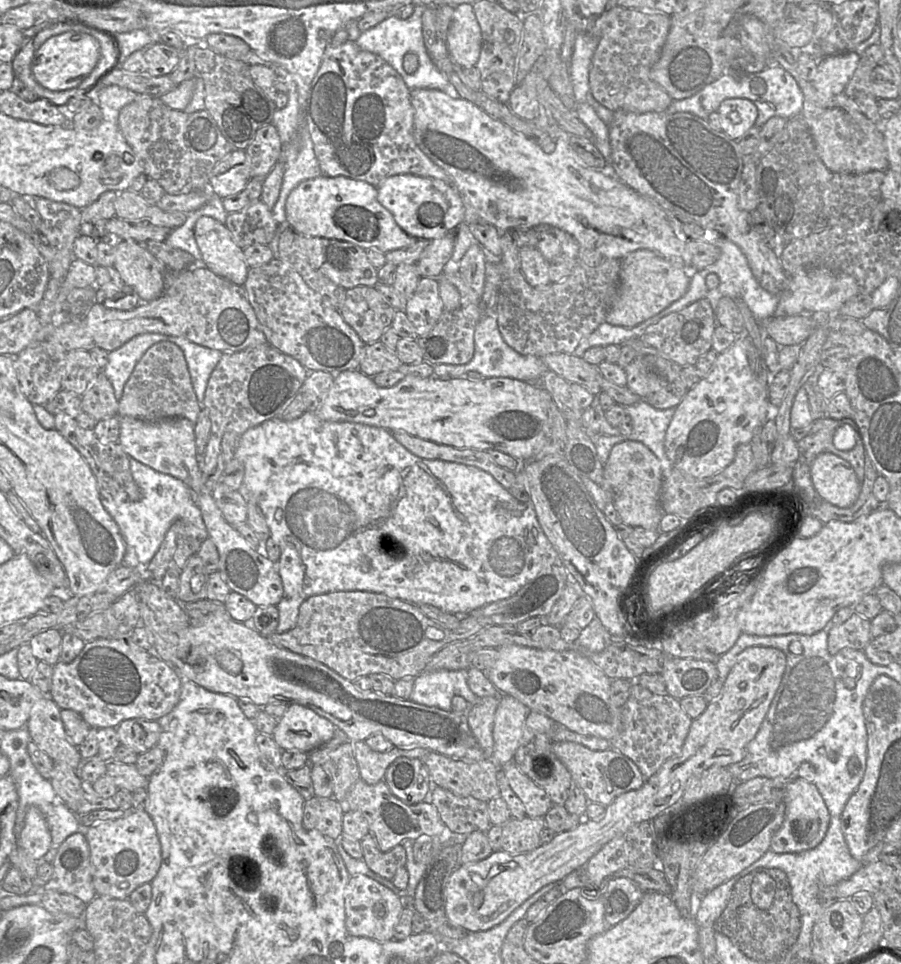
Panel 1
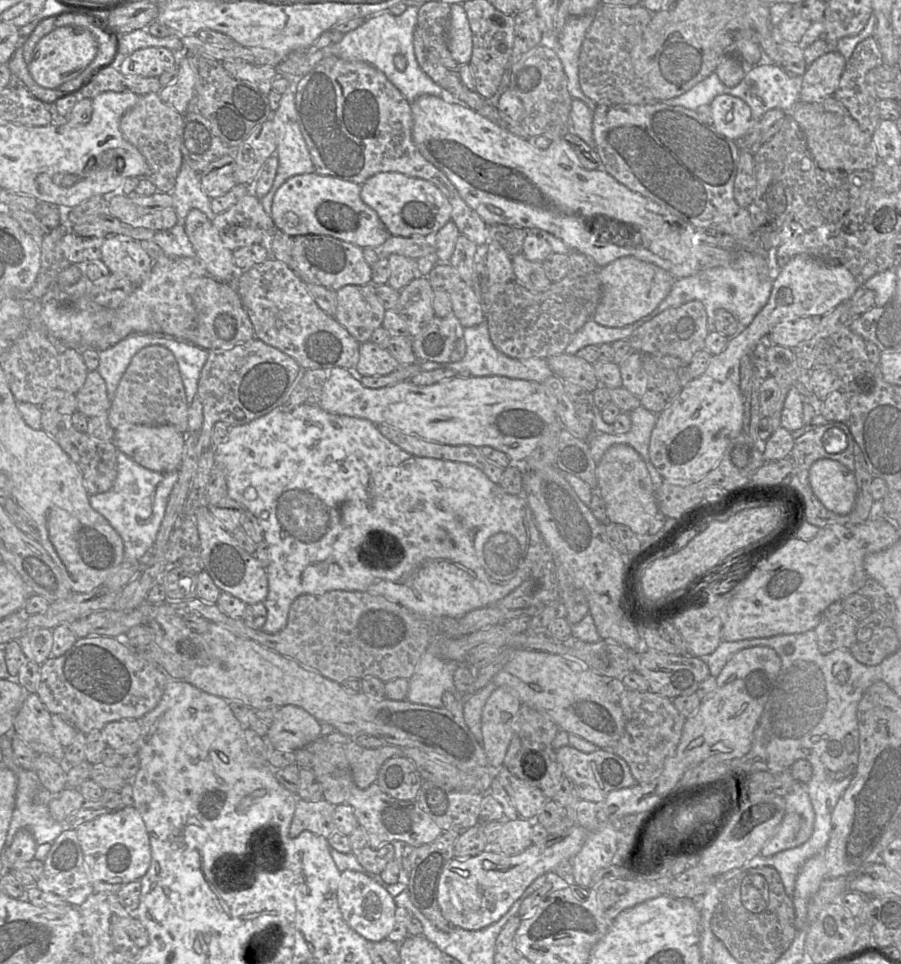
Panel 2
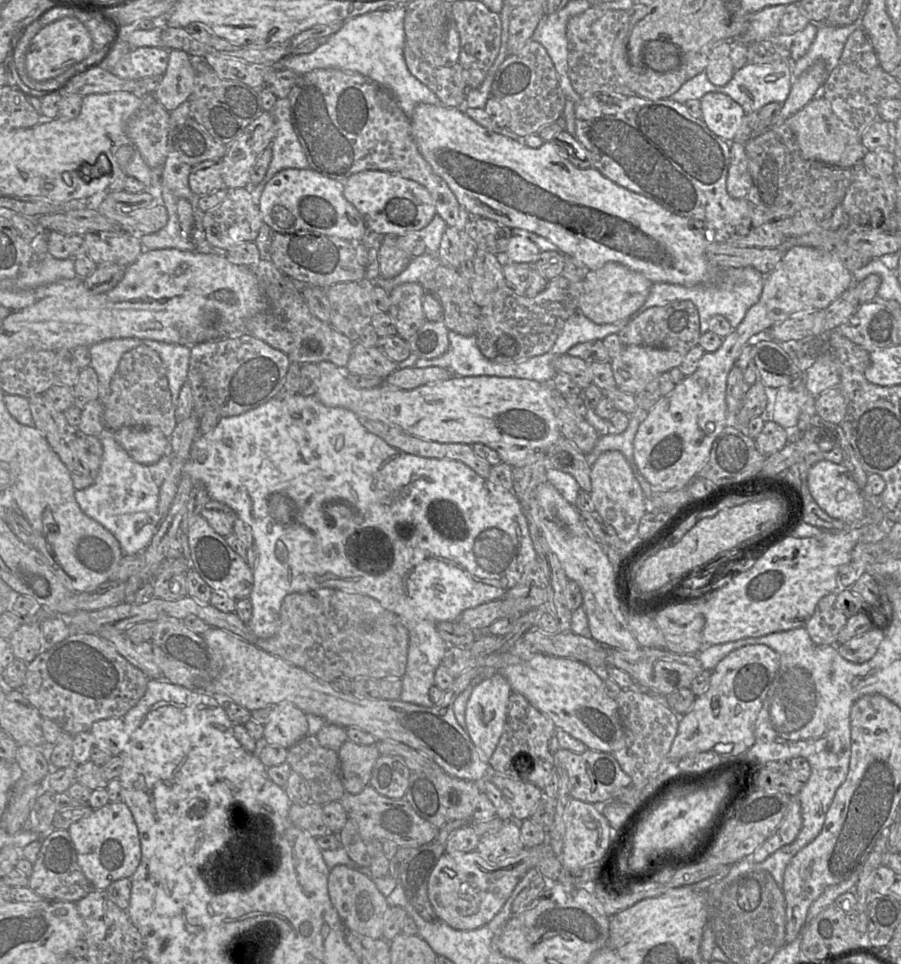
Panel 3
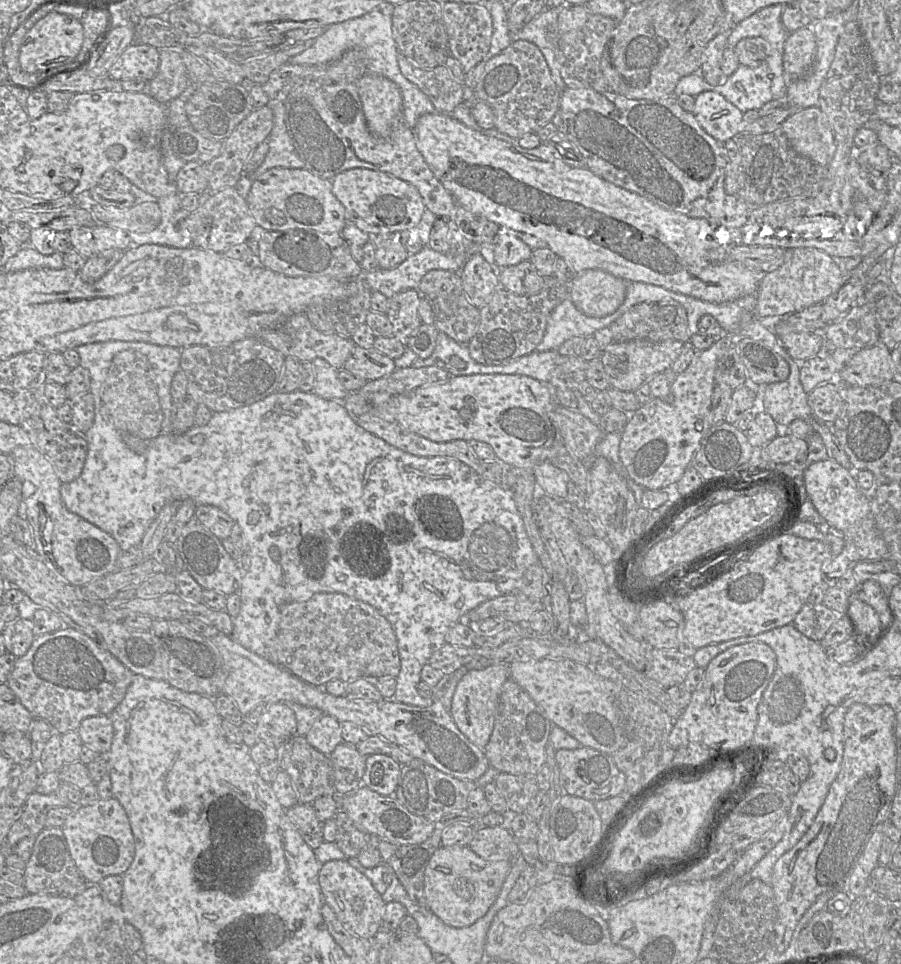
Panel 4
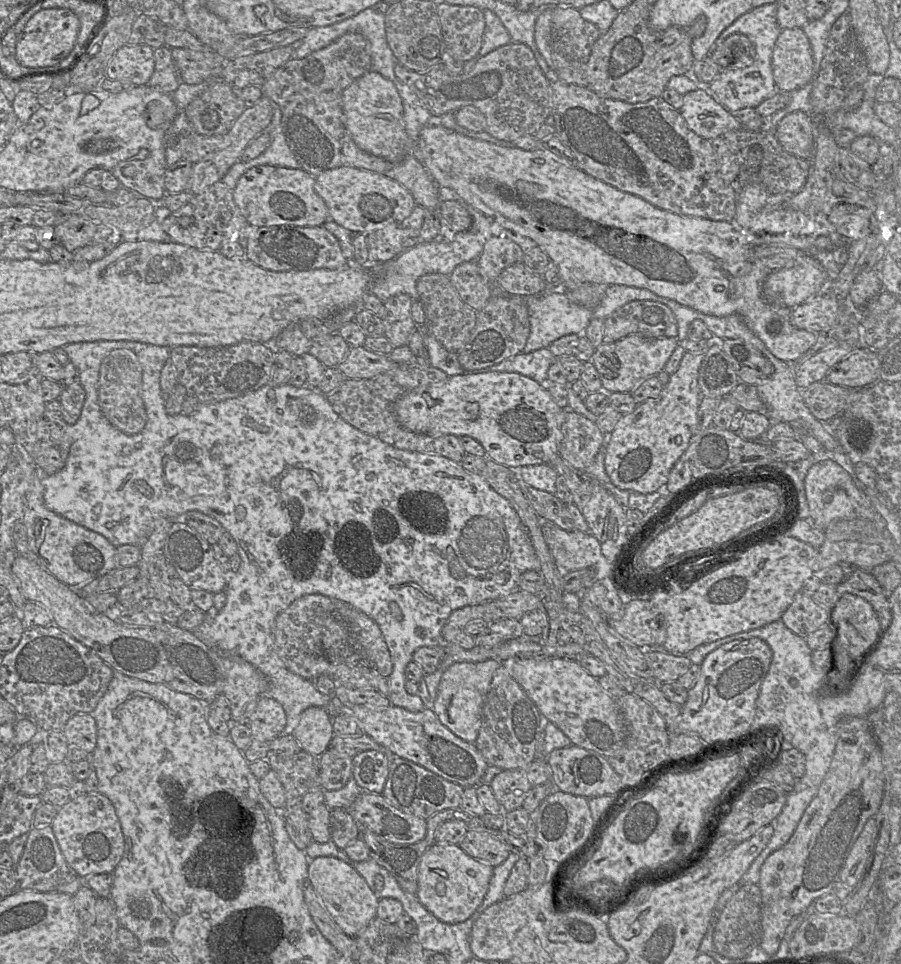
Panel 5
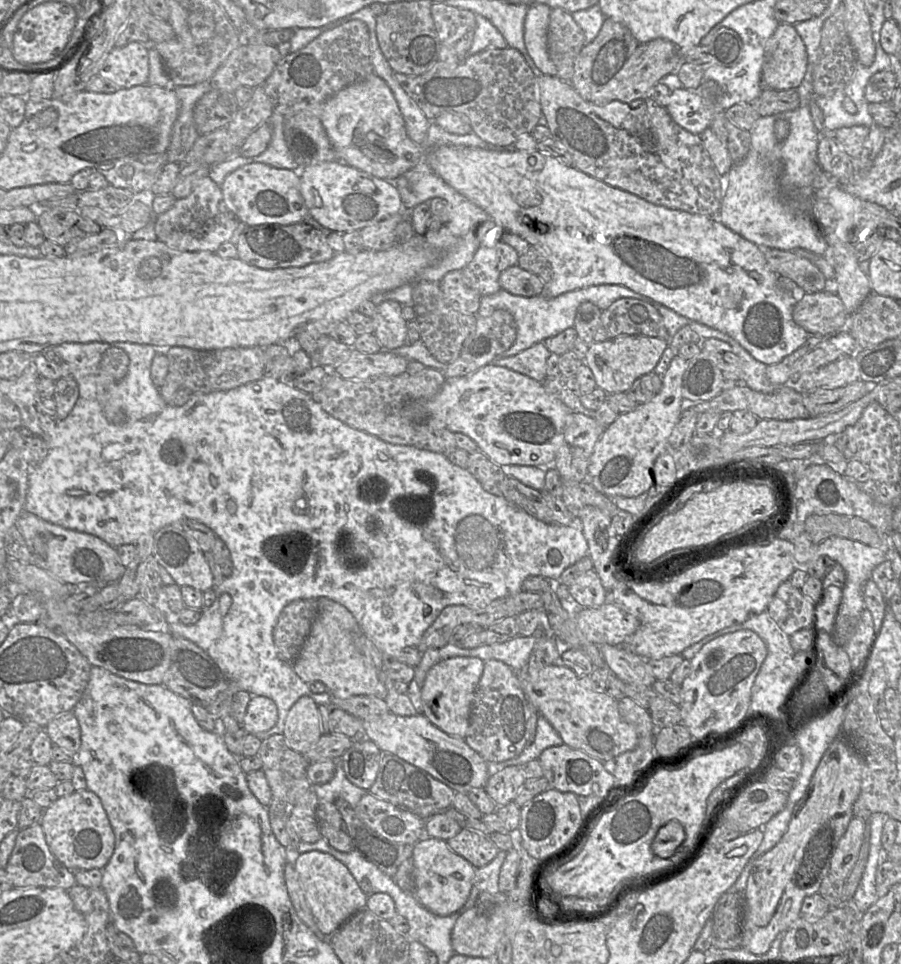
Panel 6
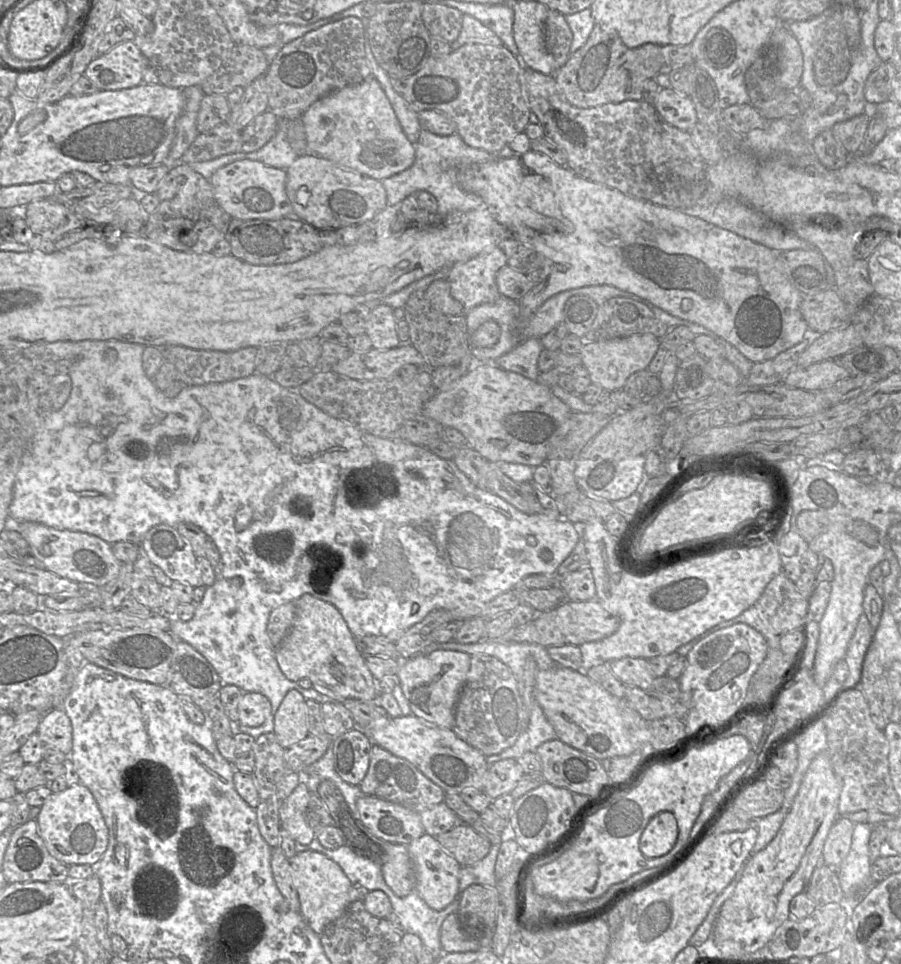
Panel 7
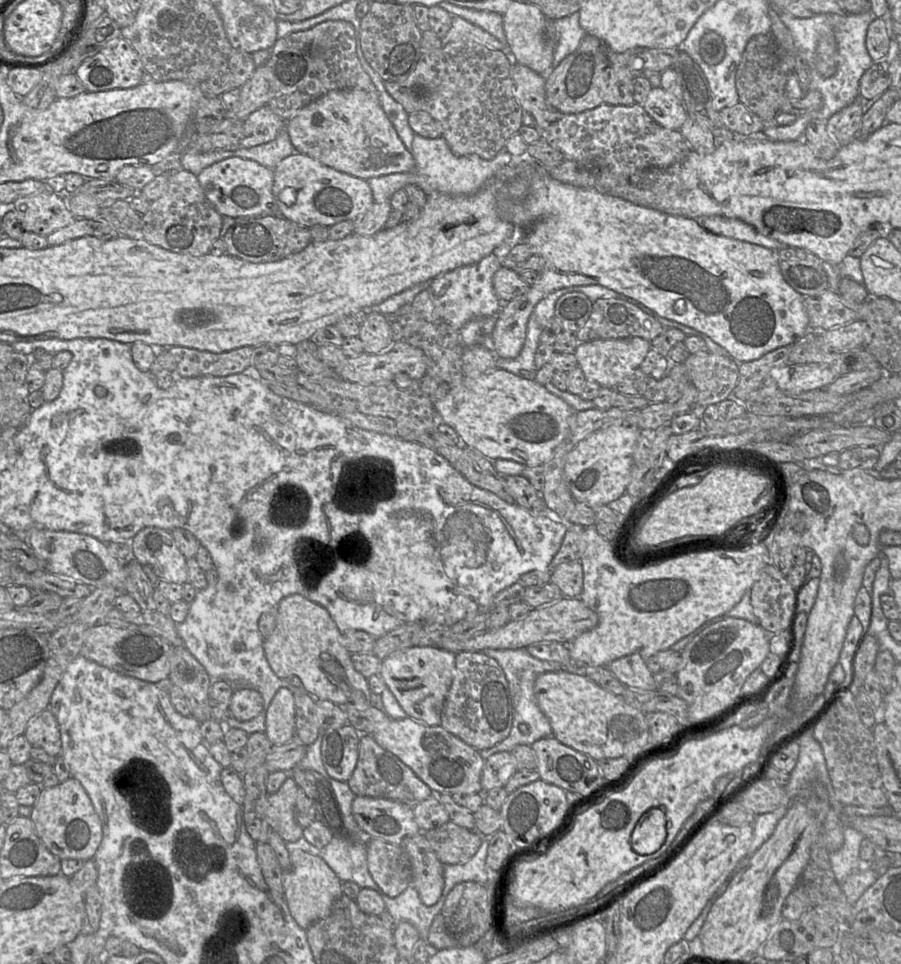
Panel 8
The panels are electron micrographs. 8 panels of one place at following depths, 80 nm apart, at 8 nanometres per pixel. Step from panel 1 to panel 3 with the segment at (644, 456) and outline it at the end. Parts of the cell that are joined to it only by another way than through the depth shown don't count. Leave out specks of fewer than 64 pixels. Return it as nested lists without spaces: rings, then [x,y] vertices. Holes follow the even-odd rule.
[[[606,451],[591,465],[590,495],[597,513],[615,529],[621,540],[630,542],[637,536],[640,520],[646,513],[646,498],[633,465],[622,452]]]

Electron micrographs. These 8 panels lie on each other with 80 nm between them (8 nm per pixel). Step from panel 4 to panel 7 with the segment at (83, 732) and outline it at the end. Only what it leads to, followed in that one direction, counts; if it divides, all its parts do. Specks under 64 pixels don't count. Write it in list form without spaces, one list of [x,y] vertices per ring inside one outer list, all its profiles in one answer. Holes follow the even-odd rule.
[[[53,709],[43,714],[36,734],[44,745],[52,746],[65,755],[73,748],[73,729],[71,721],[62,709]]]

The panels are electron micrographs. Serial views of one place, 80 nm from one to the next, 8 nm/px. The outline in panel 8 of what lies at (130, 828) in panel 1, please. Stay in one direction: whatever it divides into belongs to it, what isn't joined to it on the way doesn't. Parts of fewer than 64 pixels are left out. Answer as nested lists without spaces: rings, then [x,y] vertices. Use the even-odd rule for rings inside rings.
[[[70,777],[51,788],[43,788],[31,807],[30,819],[45,847],[60,860],[94,859],[103,839],[102,823],[82,784]]]

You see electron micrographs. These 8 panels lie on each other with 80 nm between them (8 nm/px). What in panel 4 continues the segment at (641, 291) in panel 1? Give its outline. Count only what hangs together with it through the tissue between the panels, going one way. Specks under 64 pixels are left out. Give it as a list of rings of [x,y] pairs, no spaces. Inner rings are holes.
[[[586,270],[571,280],[569,299],[589,317],[605,317],[623,304],[627,283],[603,270]]]

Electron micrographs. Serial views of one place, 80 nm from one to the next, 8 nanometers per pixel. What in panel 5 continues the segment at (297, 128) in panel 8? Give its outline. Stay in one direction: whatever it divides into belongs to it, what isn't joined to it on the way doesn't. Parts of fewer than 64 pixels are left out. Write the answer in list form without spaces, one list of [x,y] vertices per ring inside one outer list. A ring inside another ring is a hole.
[[[369,71],[342,91],[343,122],[355,144],[362,150],[387,161],[399,162],[414,154],[403,118],[401,97],[391,80]]]

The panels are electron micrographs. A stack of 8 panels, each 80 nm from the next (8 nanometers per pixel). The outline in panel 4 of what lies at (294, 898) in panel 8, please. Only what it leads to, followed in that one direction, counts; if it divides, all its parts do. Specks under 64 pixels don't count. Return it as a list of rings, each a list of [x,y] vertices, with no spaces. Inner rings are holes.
[[[332,860],[321,865],[319,885],[324,903],[328,904],[350,933],[372,939],[381,929],[386,903],[371,881],[346,860]]]

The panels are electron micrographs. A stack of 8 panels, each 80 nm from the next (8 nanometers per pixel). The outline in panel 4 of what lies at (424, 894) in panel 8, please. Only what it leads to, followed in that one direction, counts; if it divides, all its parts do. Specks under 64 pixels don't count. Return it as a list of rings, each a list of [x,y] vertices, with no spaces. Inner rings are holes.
[[[440,847],[432,855],[424,878],[427,908],[445,924],[464,928],[481,919],[494,904],[511,869],[510,860],[488,861],[469,847]]]

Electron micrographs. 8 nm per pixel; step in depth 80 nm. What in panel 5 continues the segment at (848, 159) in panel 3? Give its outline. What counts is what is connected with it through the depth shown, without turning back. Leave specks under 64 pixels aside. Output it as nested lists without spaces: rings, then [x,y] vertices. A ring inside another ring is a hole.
[[[791,112],[776,125],[774,132],[785,151],[811,159],[814,154],[814,118],[811,114]]]

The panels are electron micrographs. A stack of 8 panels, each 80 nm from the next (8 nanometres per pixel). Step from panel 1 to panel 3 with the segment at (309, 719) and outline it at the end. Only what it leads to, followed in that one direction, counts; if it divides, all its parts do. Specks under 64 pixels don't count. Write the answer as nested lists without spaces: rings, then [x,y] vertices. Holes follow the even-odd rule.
[[[281,702],[272,707],[262,743],[288,749],[307,736],[308,729],[306,713],[292,703]]]

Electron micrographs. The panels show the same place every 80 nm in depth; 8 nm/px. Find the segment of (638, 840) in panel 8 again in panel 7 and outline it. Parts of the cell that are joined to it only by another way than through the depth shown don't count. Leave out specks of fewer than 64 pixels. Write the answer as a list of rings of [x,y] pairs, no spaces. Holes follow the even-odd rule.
[[[661,812],[645,828],[639,848],[646,857],[664,857],[673,849],[678,838],[678,825],[674,815]]]

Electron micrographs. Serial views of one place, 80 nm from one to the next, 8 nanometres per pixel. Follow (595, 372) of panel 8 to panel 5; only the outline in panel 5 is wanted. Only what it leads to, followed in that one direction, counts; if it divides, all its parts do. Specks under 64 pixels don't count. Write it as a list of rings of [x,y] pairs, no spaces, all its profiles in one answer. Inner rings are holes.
[[[629,335],[616,342],[603,343],[595,348],[591,362],[600,375],[603,391],[630,393],[642,381],[663,371],[678,345],[676,338],[645,338]]]

